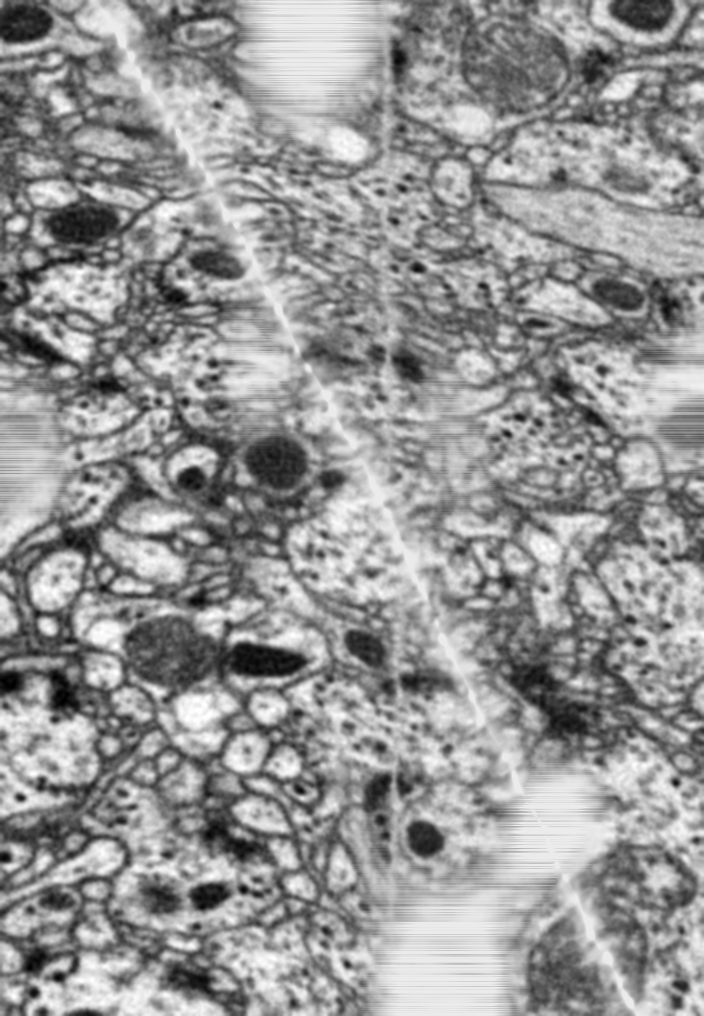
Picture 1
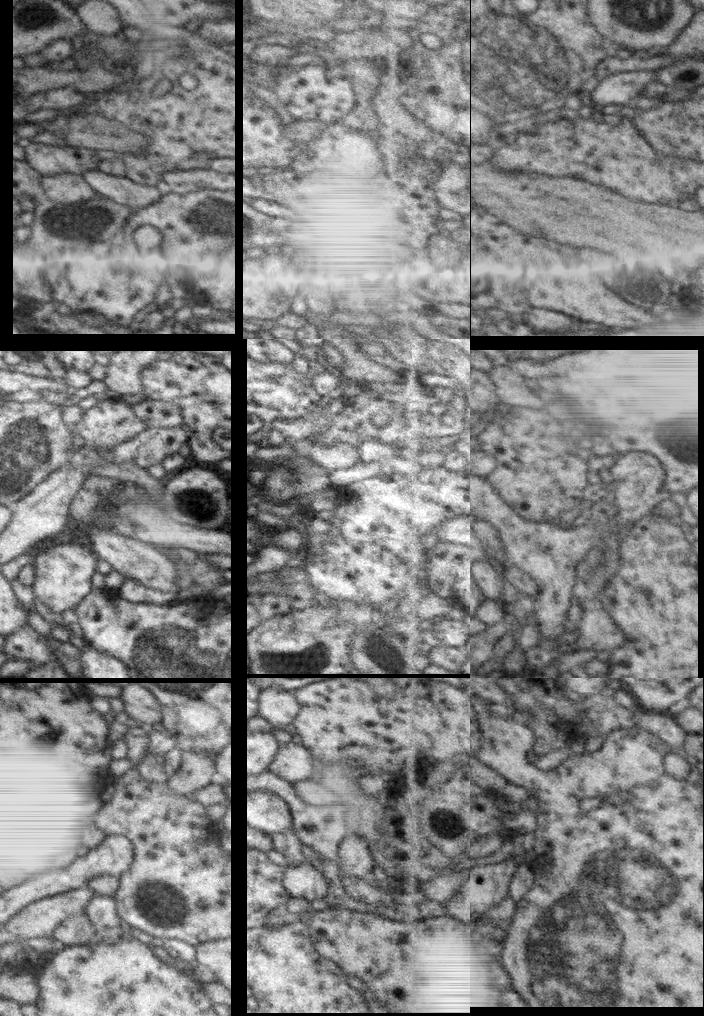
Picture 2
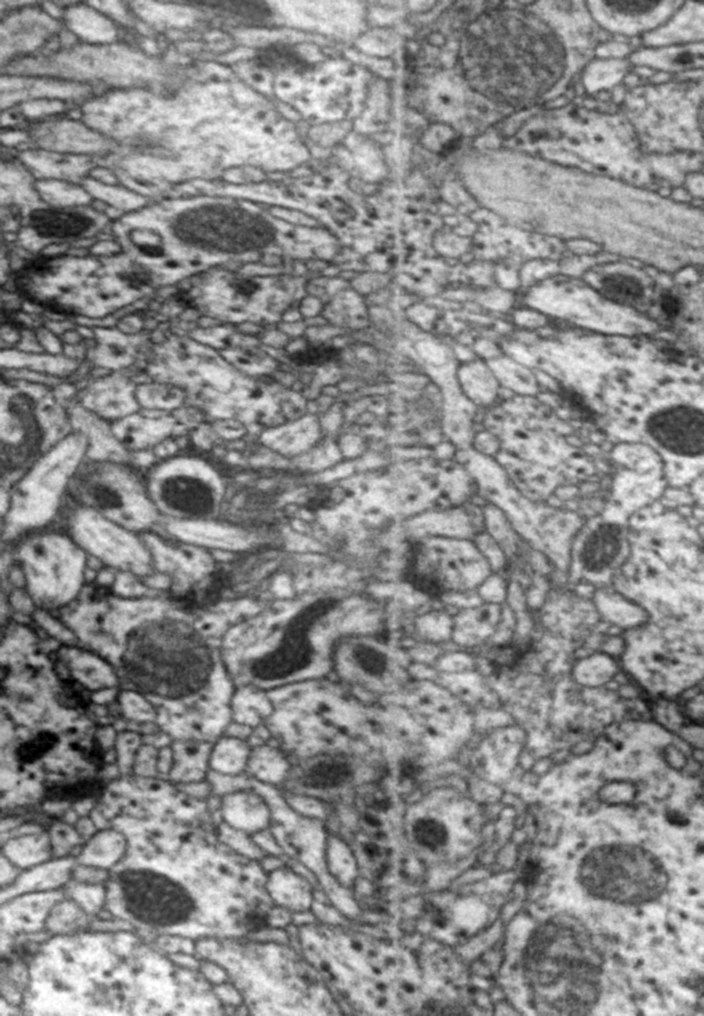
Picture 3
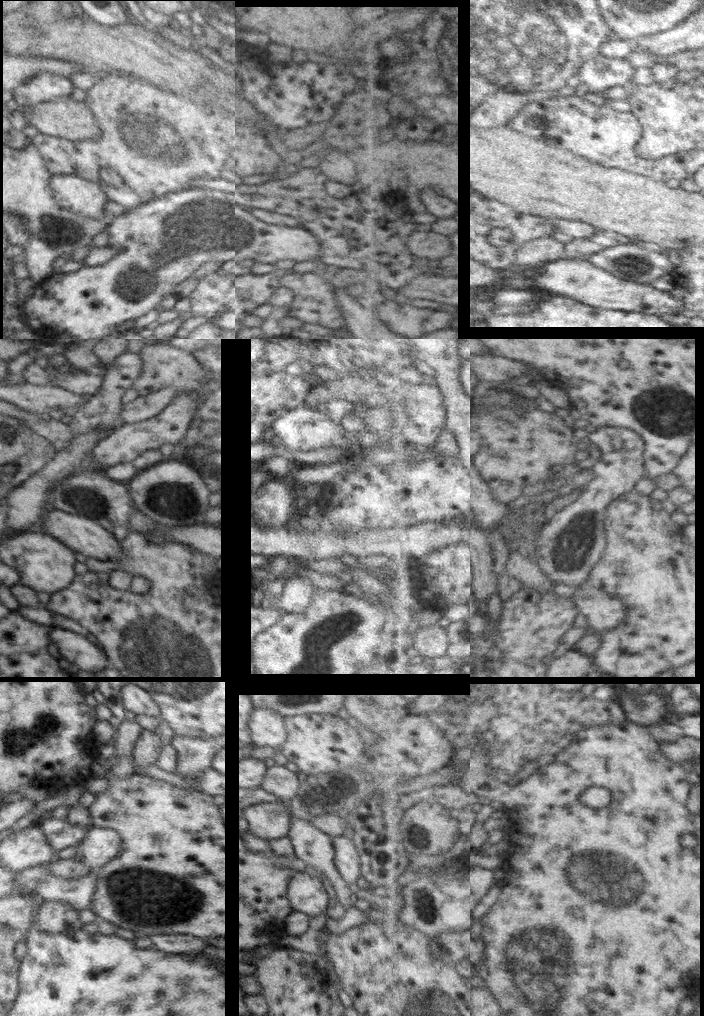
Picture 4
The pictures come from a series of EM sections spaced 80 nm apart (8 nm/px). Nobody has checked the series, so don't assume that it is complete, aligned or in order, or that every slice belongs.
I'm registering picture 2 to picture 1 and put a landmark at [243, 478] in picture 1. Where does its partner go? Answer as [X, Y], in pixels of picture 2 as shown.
[262, 492]

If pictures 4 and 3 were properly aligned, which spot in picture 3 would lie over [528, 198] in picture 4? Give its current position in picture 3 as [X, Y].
[529, 215]

